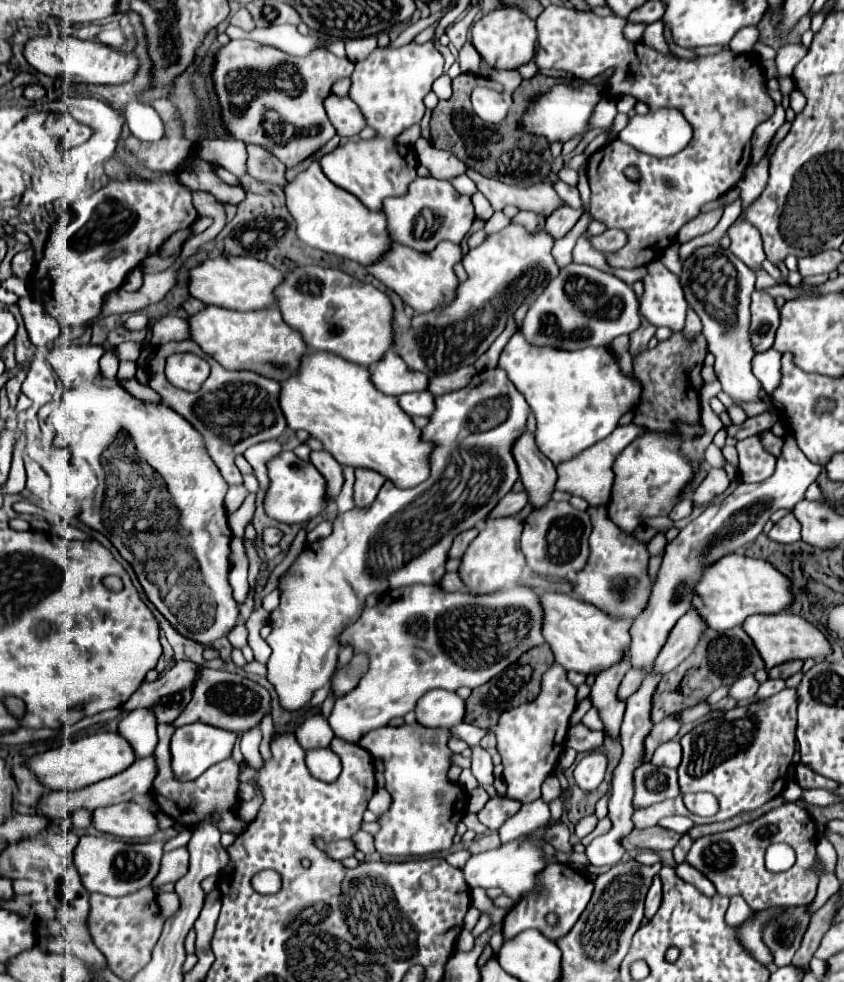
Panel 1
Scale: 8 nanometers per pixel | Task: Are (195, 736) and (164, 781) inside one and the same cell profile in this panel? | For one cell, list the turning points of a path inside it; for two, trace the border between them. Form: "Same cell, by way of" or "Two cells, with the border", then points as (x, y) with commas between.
Two cells, with the border (176, 728), (176, 732), (171, 738), (170, 751), (171, 766), (174, 770), (174, 775), (179, 780), (193, 781), (201, 777), (216, 763), (230, 758)

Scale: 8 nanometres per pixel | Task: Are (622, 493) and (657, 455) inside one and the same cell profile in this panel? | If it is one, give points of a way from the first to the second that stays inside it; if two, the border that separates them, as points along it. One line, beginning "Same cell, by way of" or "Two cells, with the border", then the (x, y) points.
Same cell, by way of (652, 461)

